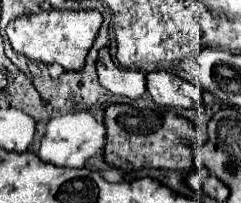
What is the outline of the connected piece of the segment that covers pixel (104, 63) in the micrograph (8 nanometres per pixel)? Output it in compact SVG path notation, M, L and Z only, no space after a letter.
M101 48L97 58L97 74L99 82L105 90L113 94L121 94L127 98L141 98L145 88L145 74L139 70L123 70L117 68L109 56L109 48Z

